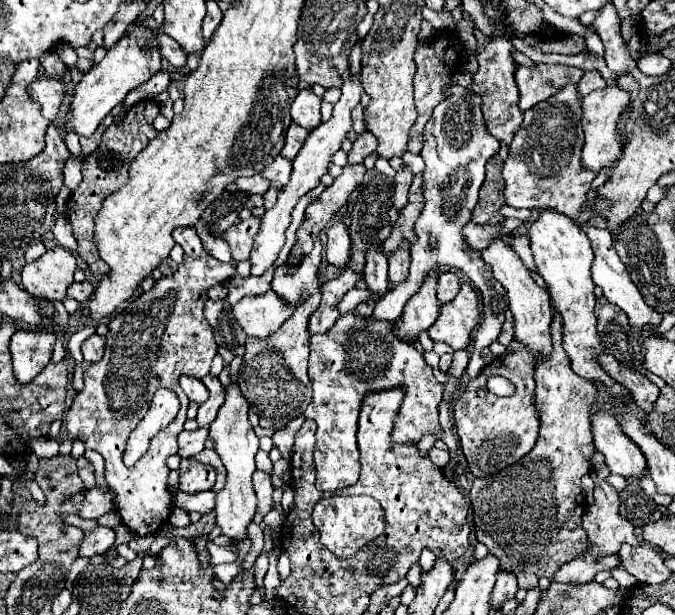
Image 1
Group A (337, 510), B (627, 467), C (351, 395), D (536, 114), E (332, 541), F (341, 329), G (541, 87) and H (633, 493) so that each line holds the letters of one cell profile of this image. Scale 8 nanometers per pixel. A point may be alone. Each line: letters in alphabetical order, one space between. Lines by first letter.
A E
B
C F
D
G
H

